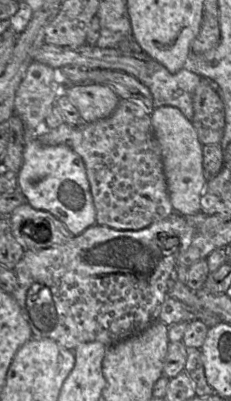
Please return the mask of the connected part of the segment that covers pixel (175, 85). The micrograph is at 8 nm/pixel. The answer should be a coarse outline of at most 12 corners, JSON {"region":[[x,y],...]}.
{"region":[[150,60],[142,83],[154,108],[176,107],[191,121],[201,78]]}

